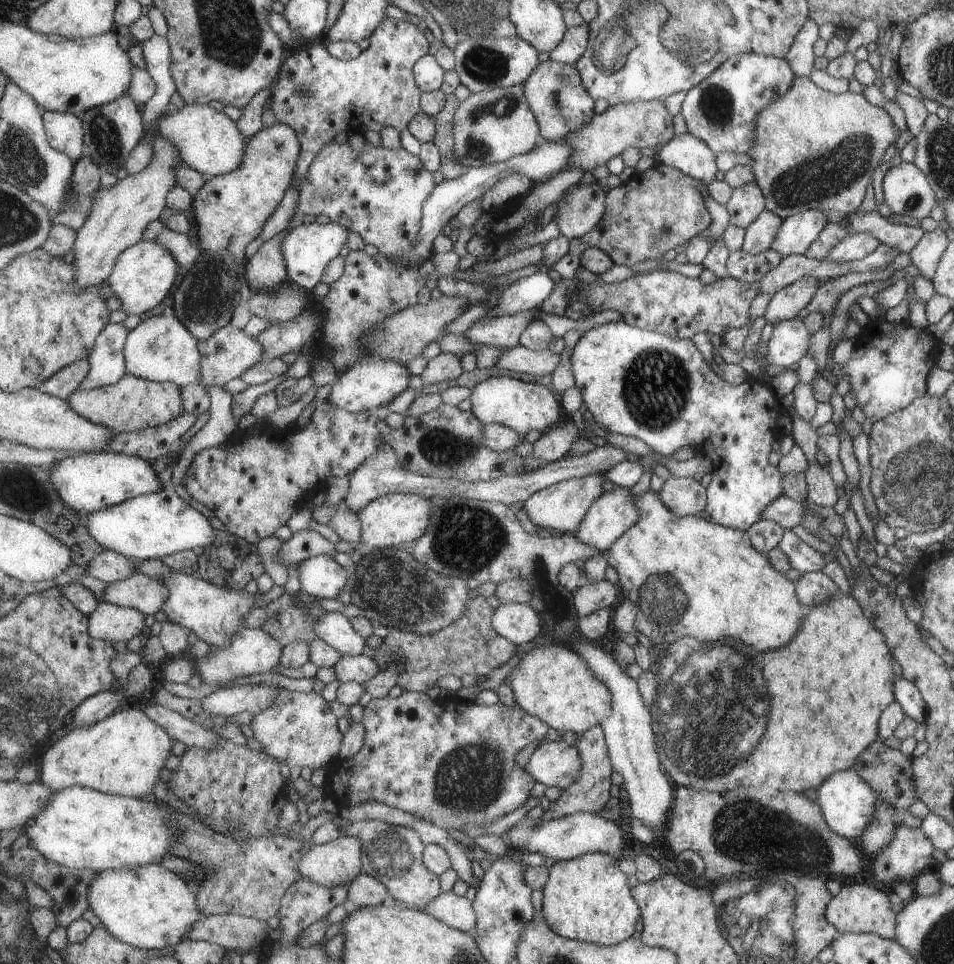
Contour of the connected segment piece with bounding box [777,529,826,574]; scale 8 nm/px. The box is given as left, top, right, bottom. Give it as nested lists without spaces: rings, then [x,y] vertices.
[[[783,529],[777,547],[787,557],[790,568],[795,568],[801,574],[820,571],[826,564],[823,555],[801,541],[791,529]]]

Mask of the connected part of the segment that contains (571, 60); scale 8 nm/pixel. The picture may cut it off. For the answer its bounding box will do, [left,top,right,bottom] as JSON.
[549,23,590,65]

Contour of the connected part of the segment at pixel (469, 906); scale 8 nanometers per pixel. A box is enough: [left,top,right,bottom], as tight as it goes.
[423,891,478,937]

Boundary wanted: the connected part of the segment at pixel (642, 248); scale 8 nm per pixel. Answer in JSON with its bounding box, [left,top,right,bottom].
[541,163,709,316]

